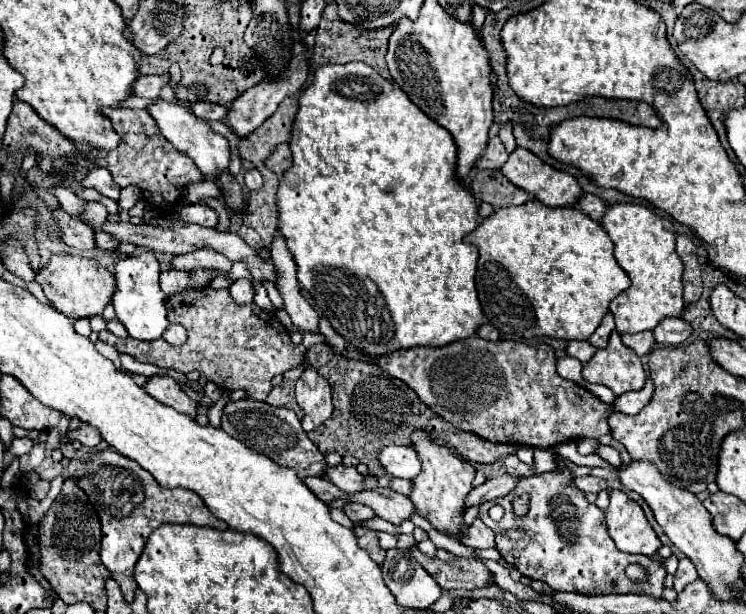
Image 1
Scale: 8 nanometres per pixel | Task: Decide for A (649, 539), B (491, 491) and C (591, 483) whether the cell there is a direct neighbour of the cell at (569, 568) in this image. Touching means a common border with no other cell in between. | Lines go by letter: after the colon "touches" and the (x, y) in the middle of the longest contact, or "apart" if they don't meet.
A: touches (615, 543)
B: touches (502, 496)
C: touches (577, 487)

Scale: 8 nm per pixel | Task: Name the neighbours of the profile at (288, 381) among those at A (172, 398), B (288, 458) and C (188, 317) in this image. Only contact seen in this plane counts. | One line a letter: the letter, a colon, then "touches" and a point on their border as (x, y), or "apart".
A: apart
B: touches (283, 407)
C: touches (292, 368)

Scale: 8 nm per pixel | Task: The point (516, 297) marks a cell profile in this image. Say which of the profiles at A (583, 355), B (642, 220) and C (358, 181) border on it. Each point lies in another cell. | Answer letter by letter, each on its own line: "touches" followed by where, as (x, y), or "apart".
A: touches (577, 339)
B: touches (616, 263)
C: touches (476, 268)

